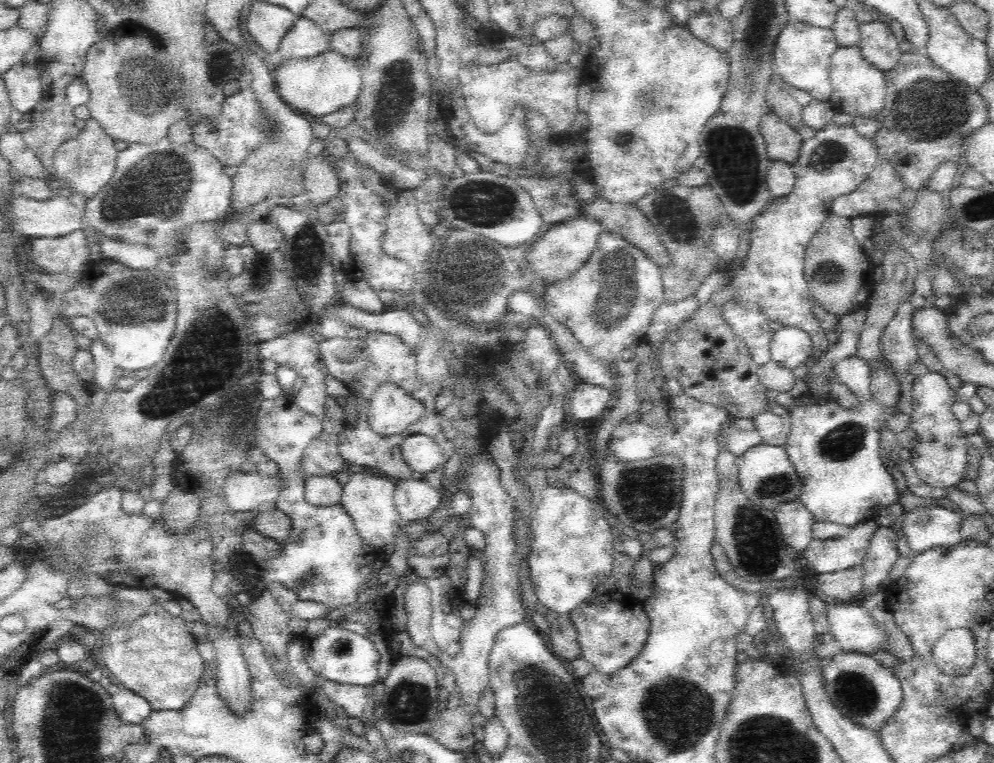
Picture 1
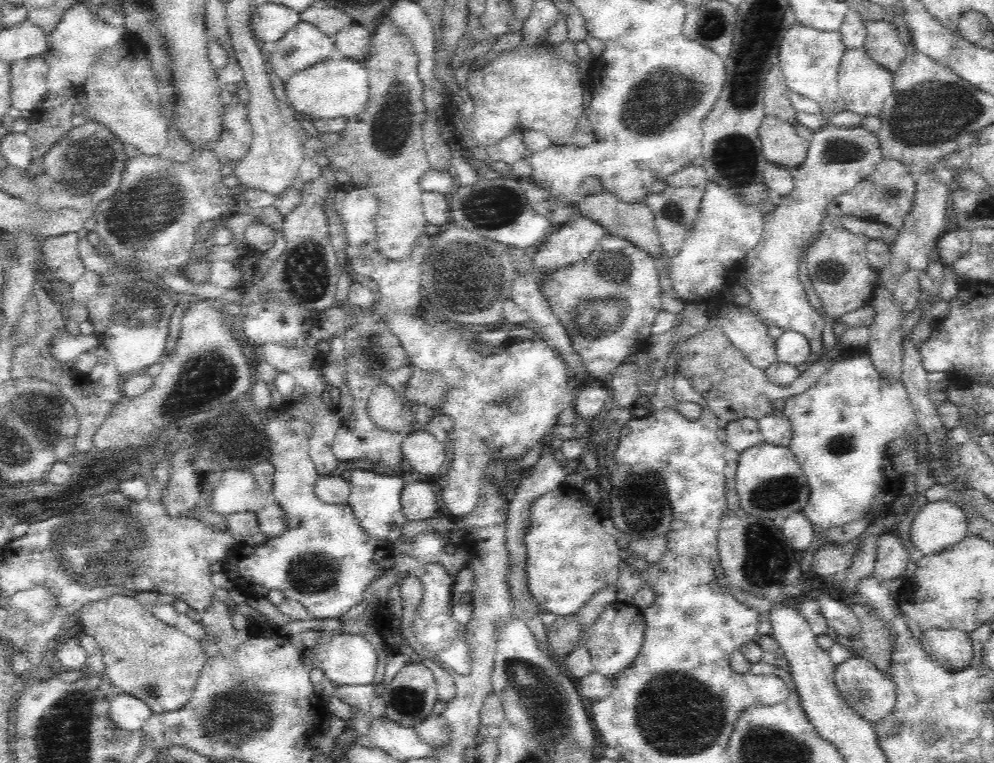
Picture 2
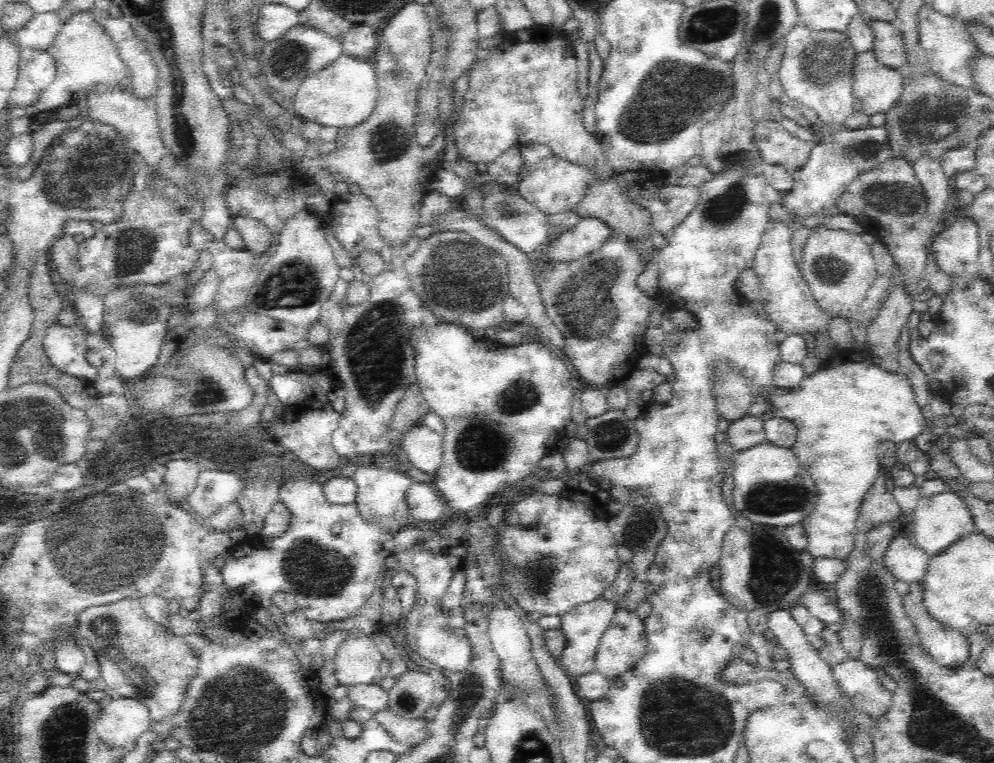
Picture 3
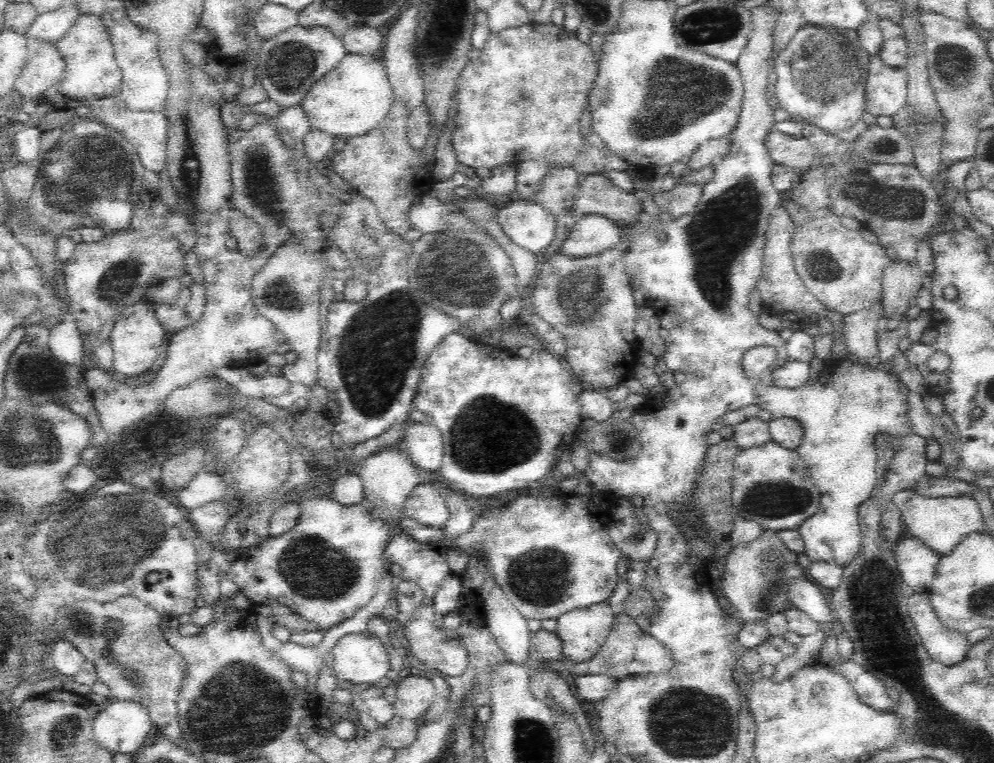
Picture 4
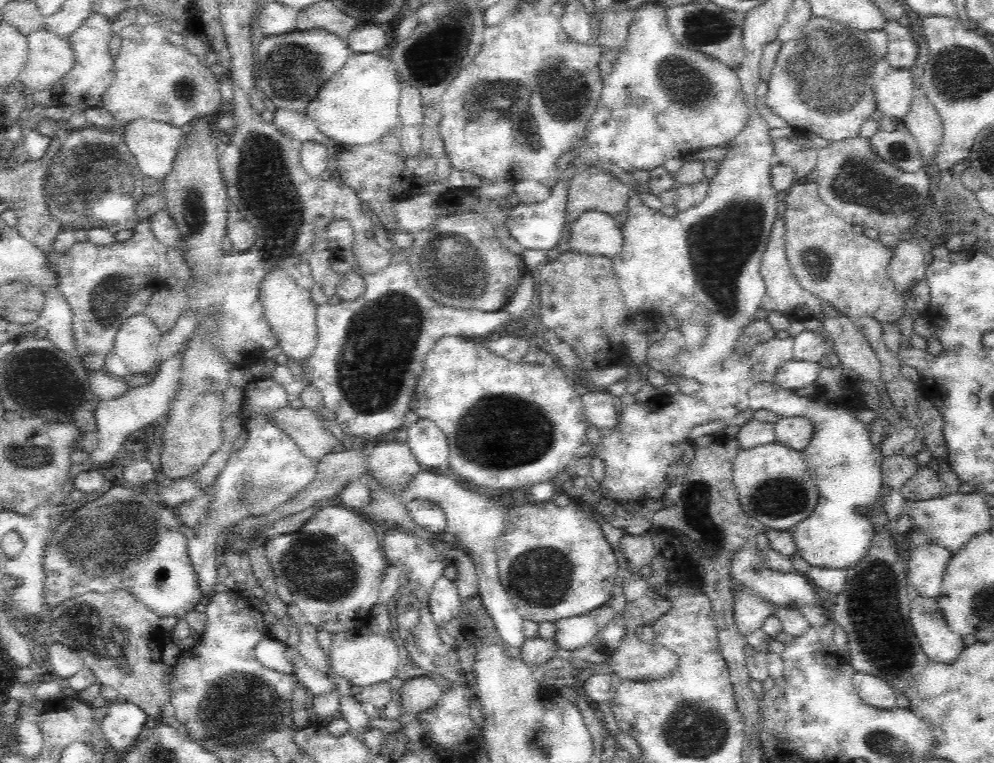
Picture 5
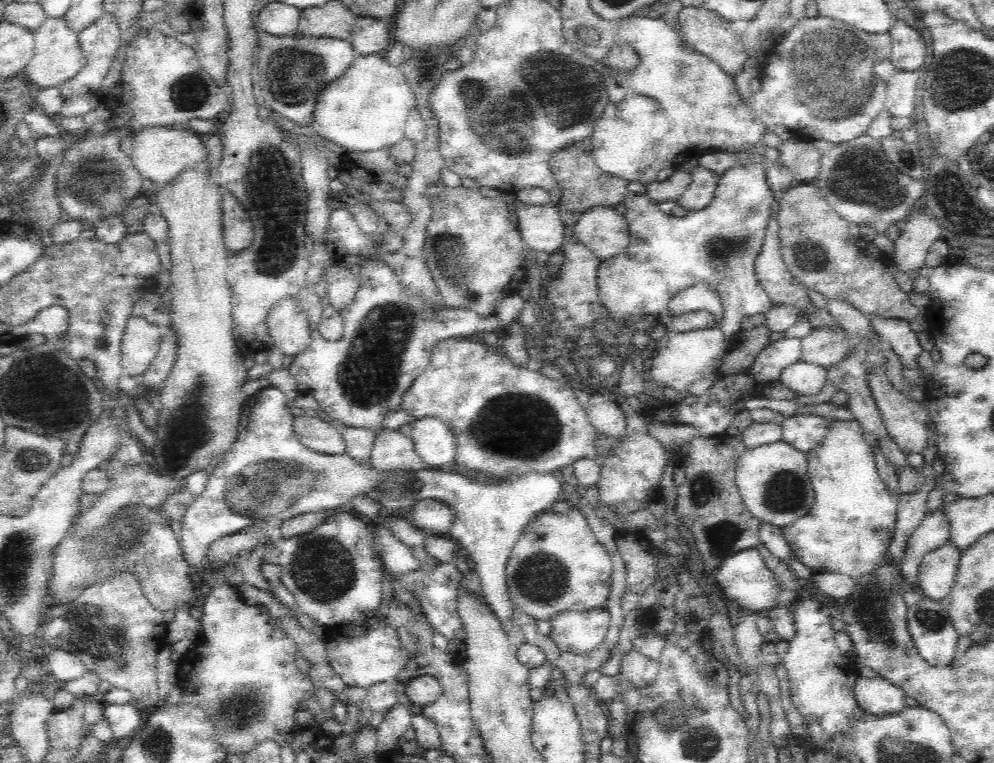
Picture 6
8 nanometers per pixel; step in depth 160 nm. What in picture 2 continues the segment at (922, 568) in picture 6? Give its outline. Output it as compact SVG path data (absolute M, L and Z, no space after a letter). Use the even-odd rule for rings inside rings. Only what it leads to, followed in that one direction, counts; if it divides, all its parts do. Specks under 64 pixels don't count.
M890 532L880 533L876 536L876 545L878 552L872 575L887 582L901 576L912 552L906 550L900 537Z

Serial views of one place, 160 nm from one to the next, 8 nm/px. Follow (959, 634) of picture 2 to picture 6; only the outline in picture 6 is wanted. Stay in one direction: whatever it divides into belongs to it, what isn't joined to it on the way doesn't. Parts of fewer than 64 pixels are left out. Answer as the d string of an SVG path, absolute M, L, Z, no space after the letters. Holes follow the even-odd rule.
M924 596L907 608L907 625L921 657L932 666L948 666L956 655L958 631L941 601Z

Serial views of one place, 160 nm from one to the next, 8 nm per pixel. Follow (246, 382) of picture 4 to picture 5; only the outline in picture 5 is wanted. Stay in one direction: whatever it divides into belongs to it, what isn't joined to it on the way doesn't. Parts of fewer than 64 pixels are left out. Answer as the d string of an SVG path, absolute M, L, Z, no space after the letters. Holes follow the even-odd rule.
M270 376L256 378L244 388L240 419L248 439L244 447L233 452L216 478L210 489L213 491L211 511L203 523L193 528L192 538L188 538L189 559L196 571L200 591L206 598L213 593L218 576L215 546L219 541L223 542L218 538L225 537L244 518L262 516L264 512L288 502L316 476L316 461L302 453L292 438L268 418L268 412L289 405L287 396L284 387Z

